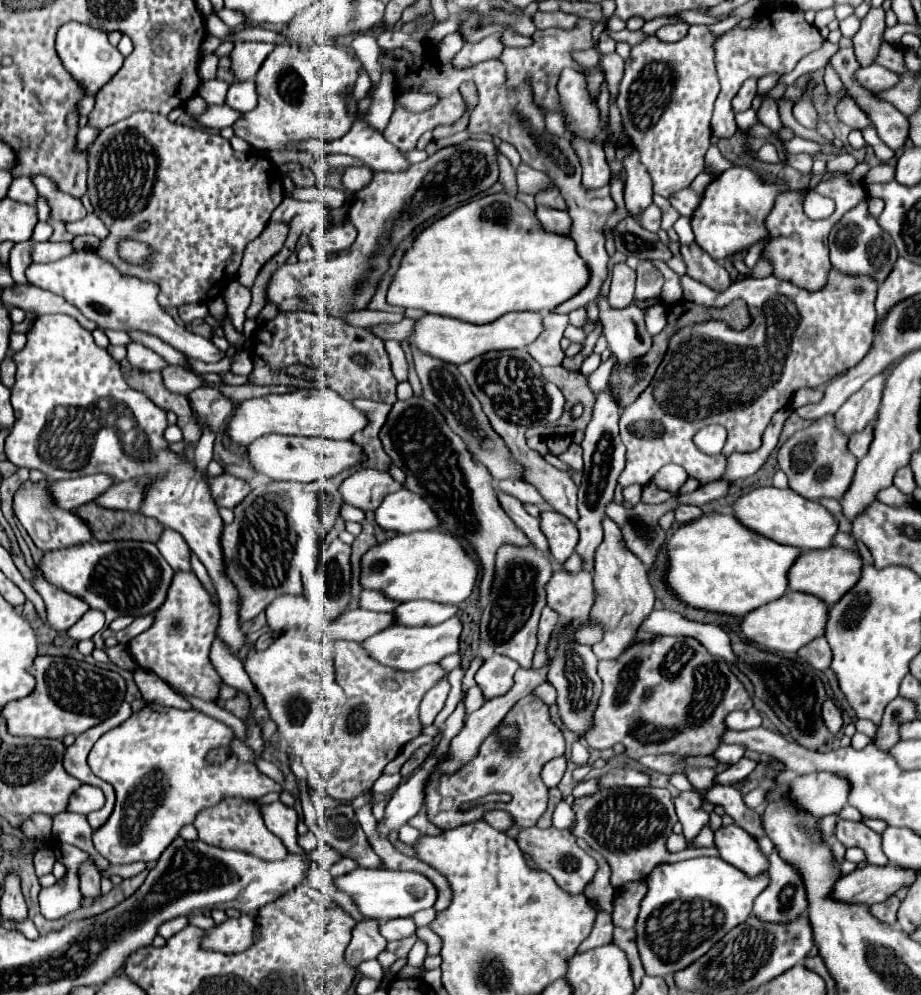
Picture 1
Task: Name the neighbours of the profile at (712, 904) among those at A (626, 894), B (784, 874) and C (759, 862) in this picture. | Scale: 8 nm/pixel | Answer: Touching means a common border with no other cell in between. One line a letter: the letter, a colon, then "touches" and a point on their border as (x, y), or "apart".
A: touches (641, 902)
B: touches (762, 892)
C: touches (740, 869)

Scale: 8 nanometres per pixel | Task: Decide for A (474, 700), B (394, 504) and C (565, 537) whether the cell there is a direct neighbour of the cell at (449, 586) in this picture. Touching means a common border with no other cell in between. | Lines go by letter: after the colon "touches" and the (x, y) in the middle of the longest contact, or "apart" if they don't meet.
A: apart
B: touches (415, 531)
C: apart

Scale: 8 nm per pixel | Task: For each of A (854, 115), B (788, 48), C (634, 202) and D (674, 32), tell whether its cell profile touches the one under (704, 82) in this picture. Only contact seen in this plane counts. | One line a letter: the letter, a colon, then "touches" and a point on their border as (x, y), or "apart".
A: apart
B: touches (719, 85)
C: touches (643, 166)
D: touches (673, 41)

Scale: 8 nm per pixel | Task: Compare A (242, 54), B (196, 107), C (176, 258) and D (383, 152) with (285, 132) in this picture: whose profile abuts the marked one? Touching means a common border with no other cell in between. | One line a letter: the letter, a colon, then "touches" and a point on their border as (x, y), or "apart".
A: touches (263, 61)
B: apart
C: touches (259, 151)
D: touches (325, 141)

